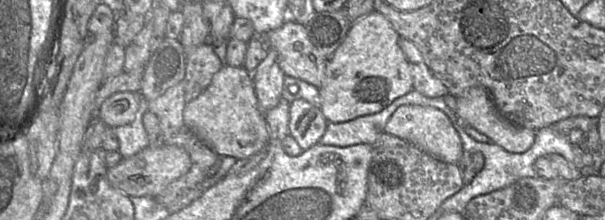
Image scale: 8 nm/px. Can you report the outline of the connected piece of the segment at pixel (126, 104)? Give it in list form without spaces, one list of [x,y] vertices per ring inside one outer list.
[[[124,91],[109,96],[98,108],[96,117],[108,127],[131,123],[140,104],[138,92]]]

